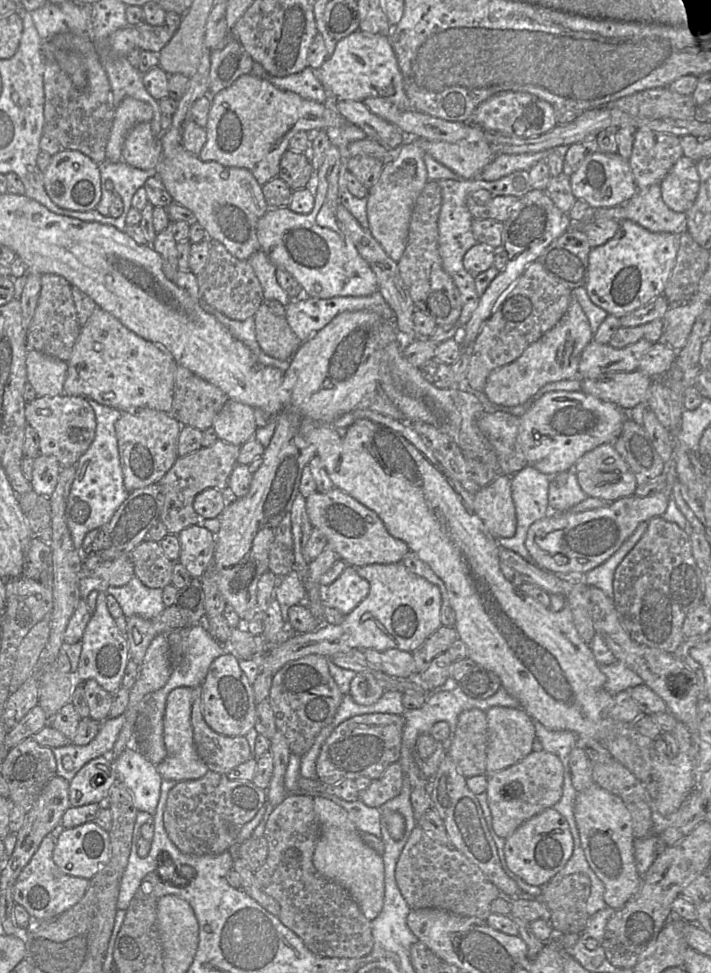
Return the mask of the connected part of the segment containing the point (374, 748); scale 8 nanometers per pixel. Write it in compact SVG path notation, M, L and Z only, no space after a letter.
M371 713L353 716L340 723L323 743L317 761L319 780L334 786L344 780L368 777L371 780L382 776L387 767L398 762L405 719L402 715Z

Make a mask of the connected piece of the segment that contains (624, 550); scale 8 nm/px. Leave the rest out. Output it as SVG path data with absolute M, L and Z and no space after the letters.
M641 522L633 534L604 563L585 573L583 582L601 589L609 598L614 598L613 579L615 570L624 557L632 550L648 528L648 522Z

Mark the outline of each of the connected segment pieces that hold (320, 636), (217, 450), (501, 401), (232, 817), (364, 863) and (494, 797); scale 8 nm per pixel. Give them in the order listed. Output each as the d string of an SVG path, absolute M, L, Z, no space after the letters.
M402 562L374 563L354 568L359 576L369 582L367 596L344 616L341 624L325 623L314 631L296 633L282 644L264 652L259 660L260 672L274 676L290 661L310 654L331 658L336 653L353 648L413 652L441 626L441 593L435 584L414 574Z
M217 440L209 447L201 447L195 452L178 457L168 472L158 481L163 495L160 521L169 534L177 535L191 525L197 525L200 516L193 508L195 497L208 488L225 490L228 478L237 464L240 446Z
M572 296L566 313L553 328L528 346L518 359L490 373L484 388L486 397L494 404L513 407L526 402L548 383L578 377L582 352L592 340L589 320Z
M208 771L195 780L178 782L168 793L164 827L170 840L183 853L216 855L228 851L242 827L251 821L267 800L267 791L250 780L231 780L225 774Z
M322 796L314 797L313 803L321 825L321 834L313 853L313 865L325 878L344 887L357 902L363 915L372 921L384 904L383 858L363 842L361 832L344 808Z
M544 750L529 753L520 762L487 776L487 802L492 815L492 826L495 833L503 838L510 837L515 830L531 817L552 808L561 798L563 786L563 765L560 759Z

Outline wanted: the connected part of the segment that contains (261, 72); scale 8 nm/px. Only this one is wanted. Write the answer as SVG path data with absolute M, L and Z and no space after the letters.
M253 64L251 74L269 81L281 90L294 92L304 99L325 103L328 98L328 92L323 87L316 71L307 66L298 73L275 77L270 75L263 67Z

